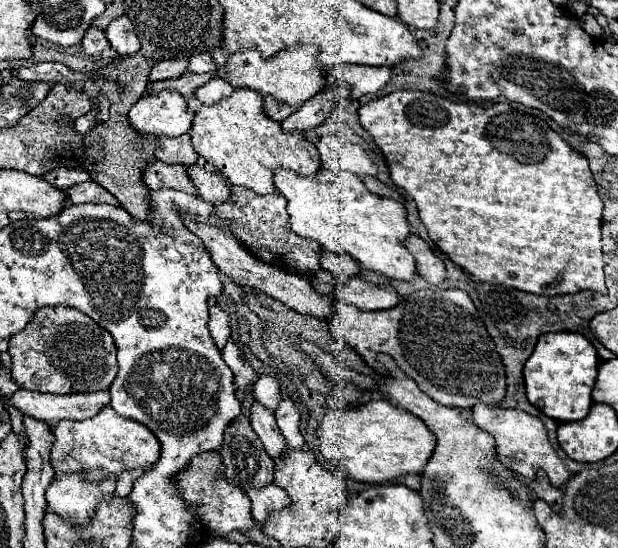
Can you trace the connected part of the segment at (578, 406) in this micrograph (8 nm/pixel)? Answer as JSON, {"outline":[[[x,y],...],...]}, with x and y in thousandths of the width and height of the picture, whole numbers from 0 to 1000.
{"outline":[[[890,606],[871,617],[871,628],[861,650],[848,664],[848,697],[851,723],[874,752],[903,766],[926,770],[942,766],[955,741],[955,715],[968,682],[968,646],[961,631],[932,606]]]}

